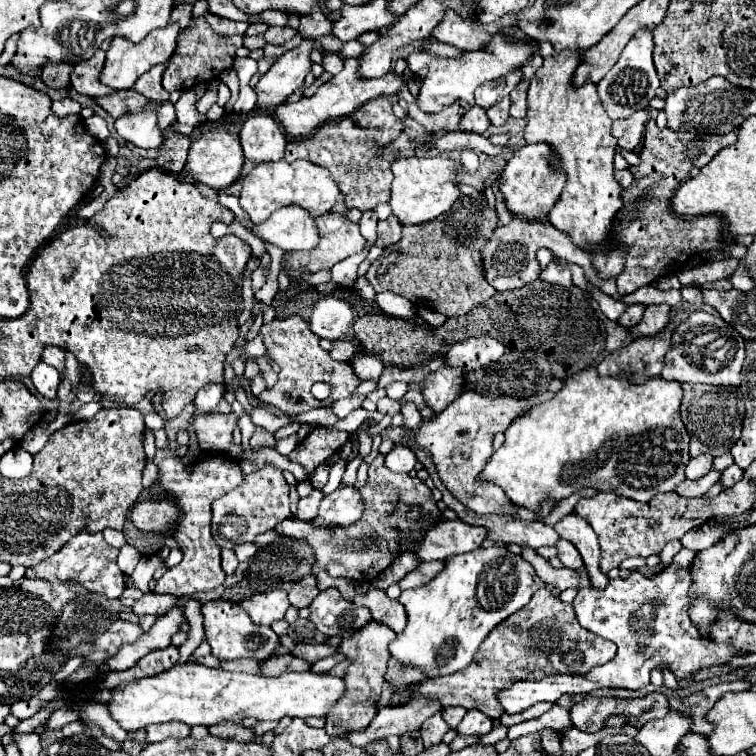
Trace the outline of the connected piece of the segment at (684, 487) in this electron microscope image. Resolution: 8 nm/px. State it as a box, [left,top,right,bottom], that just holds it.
[675,470,719,498]

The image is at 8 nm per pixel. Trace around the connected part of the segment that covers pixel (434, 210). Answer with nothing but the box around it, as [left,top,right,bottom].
[391,154,461,226]

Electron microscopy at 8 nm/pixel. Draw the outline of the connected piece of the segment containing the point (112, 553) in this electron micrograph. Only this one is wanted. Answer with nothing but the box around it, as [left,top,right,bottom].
[25,530,125,598]

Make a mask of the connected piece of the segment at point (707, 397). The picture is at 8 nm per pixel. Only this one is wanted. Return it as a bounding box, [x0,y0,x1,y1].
[681,384,743,458]

